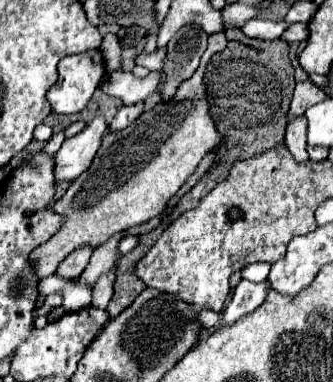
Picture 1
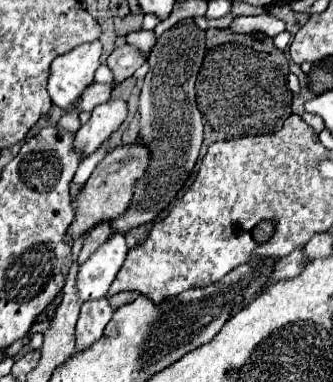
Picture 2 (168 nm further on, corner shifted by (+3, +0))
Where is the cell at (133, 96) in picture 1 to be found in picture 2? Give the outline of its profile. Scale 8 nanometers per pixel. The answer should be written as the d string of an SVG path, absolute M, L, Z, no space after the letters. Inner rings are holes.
M101 65L101 67L97 69L97 73L95 73L95 81L97 81L97 83L111 85L111 87L113 87L113 91L115 91L117 87L121 87L121 83L115 83L115 79L113 79L113 73L107 69L107 65Z

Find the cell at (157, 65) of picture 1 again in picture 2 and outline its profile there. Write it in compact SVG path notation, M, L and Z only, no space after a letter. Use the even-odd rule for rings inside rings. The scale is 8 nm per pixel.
M141 29L141 31L135 31L135 33L129 33L125 39L127 39L127 43L129 43L131 47L137 47L145 57L149 57L153 45L157 43L155 33L153 33L153 31L143 31L143 29Z

